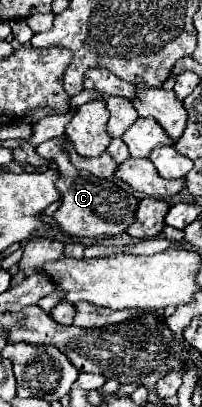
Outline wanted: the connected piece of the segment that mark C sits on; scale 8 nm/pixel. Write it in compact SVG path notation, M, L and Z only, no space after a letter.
M66 134L52 138L52 140L46 140L40 146L36 146L38 154L44 158L50 158L56 164L56 170L60 174L56 188L62 194L62 206L54 212L54 220L60 224L60 228L64 232L74 234L74 236L94 238L94 236L122 234L134 222L138 198L132 192L118 188L112 180L100 180L100 178L92 176L90 172L82 172L82 170L74 168L66 150L62 150L66 144L64 140L68 140Z

